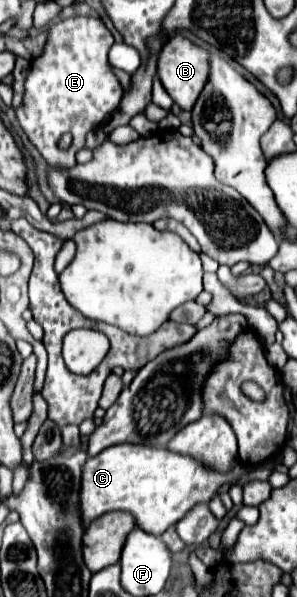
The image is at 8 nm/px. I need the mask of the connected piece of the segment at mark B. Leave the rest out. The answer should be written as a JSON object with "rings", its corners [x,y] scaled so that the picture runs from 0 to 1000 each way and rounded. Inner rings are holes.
{"rings":[[[586,59],[566,65],[566,72],[545,79],[532,95],[532,129],[566,152],[566,159],[586,166],[593,176],[620,186],[646,186],[667,159],[680,156],[680,146],[694,142],[694,126],[707,126],[707,102],[700,85],[646,72],[640,65],[613,59]]]}

